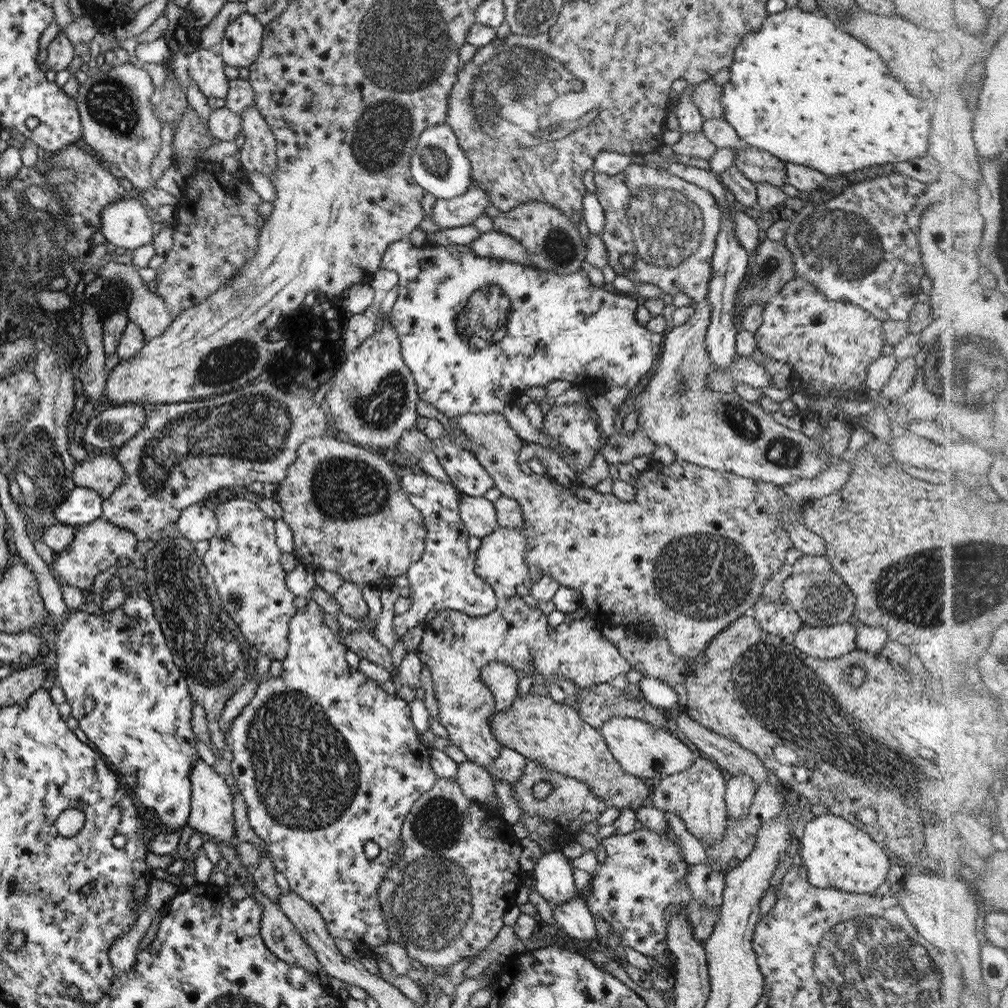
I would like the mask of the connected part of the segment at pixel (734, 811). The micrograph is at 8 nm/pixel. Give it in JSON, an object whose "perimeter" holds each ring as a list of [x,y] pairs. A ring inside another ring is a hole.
{"perimeter":[[[735,773],[727,776],[723,802],[726,814],[731,819],[743,819],[747,817],[749,805],[753,799],[754,785],[749,775]]]}

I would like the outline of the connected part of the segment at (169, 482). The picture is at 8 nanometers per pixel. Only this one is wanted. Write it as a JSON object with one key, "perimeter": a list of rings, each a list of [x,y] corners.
{"perimeter":[[[257,382],[257,384],[245,384],[236,387],[227,394],[220,394],[214,397],[209,397],[200,400],[193,400],[189,402],[154,404],[151,409],[147,410],[145,423],[141,427],[141,431],[137,435],[133,435],[125,445],[116,449],[114,457],[119,461],[122,471],[124,472],[124,482],[119,483],[117,488],[112,491],[111,496],[102,499],[101,514],[102,519],[107,519],[109,522],[115,523],[115,526],[128,530],[135,536],[137,540],[147,540],[152,538],[153,534],[161,531],[170,523],[176,522],[180,512],[191,506],[192,504],[200,504],[209,496],[210,492],[221,490],[221,488],[234,488],[234,486],[247,486],[253,482],[262,483],[270,490],[274,485],[280,483],[286,475],[286,467],[289,466],[296,457],[296,450],[298,446],[307,438],[342,438],[339,433],[331,428],[331,413],[317,404],[313,400],[313,392],[307,388],[301,388],[297,394],[287,394],[277,390],[273,384],[267,382]]]}

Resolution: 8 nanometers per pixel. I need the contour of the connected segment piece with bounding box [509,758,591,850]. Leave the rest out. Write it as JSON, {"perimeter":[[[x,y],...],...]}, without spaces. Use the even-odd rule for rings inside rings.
{"perimeter":[[[525,758],[526,763],[523,767],[523,773],[521,773],[521,779],[515,781],[515,783],[509,784],[509,788],[513,790],[511,796],[513,800],[521,806],[521,815],[517,818],[517,821],[523,823],[525,834],[531,841],[536,841],[537,838],[547,838],[547,836],[553,836],[557,840],[559,845],[559,850],[571,841],[569,838],[569,832],[567,827],[570,825],[577,816],[579,817],[583,813],[583,805],[585,797],[588,796],[591,791],[583,785],[583,783],[568,778],[563,777],[559,773],[553,773],[539,767],[536,760],[528,760]],[[541,782],[551,783],[553,785],[553,790],[551,794],[545,798],[545,800],[536,800],[532,796],[532,787]]]}

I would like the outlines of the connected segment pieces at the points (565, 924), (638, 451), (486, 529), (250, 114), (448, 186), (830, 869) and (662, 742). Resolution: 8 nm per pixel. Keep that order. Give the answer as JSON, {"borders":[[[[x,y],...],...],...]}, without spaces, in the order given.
{"borders":[[[[579,895],[562,902],[550,905],[555,925],[564,930],[569,937],[575,940],[599,939],[587,904]]],[[[620,429],[614,435],[607,437],[607,442],[601,449],[607,464],[620,465],[629,463],[637,455],[649,455],[654,451],[655,445],[635,429],[631,437],[623,435]]],[[[460,494],[458,515],[468,534],[480,540],[498,527],[494,506],[484,497]]],[[[255,104],[245,108],[241,114],[240,136],[244,140],[237,155],[241,170],[260,172],[269,177],[275,168],[276,144]]],[[[443,122],[423,130],[409,161],[412,179],[436,199],[449,200],[463,194],[472,182],[470,162],[458,145],[456,136]]],[[[829,813],[815,816],[804,826],[798,846],[801,848],[800,861],[806,868],[807,882],[811,886],[873,895],[875,888],[884,882],[891,855],[865,832]]],[[[612,716],[598,731],[621,770],[641,780],[653,778],[661,780],[685,771],[696,756],[696,751],[678,733],[671,733],[671,729],[667,731],[655,728],[636,718]]]]}

